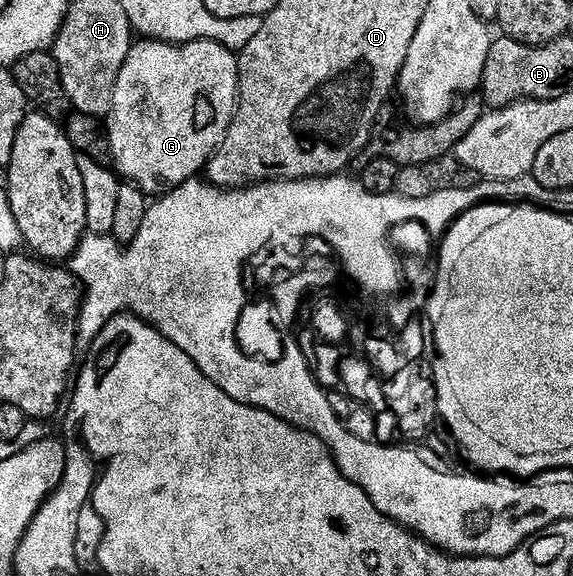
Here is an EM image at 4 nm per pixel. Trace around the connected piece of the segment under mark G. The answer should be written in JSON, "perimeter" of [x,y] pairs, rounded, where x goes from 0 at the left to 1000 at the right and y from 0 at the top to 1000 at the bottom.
{"perimeter":[[[236,69],[216,102],[216,116],[209,116],[209,137],[202,137],[195,186],[188,198],[188,208],[183,212],[185,231],[192,236],[192,269],[197,292],[208,309],[218,311],[229,321],[243,321],[248,333],[257,339],[276,339],[284,332],[305,328],[309,321],[319,321],[323,314],[337,314],[358,295],[360,281],[379,262],[382,248],[393,241],[398,220],[408,205],[408,191],[414,188],[415,101],[403,87],[393,85],[389,78],[375,71],[330,71],[326,78],[295,78],[290,71]]]}

